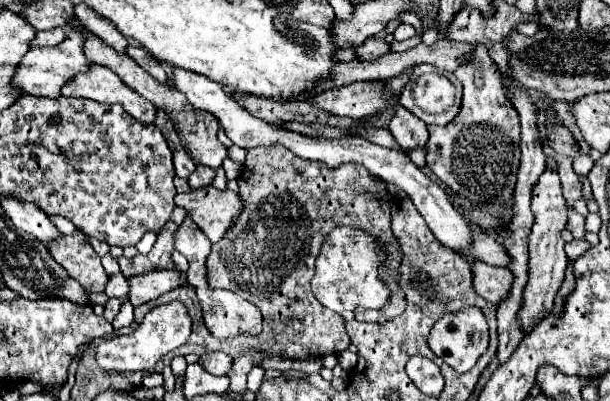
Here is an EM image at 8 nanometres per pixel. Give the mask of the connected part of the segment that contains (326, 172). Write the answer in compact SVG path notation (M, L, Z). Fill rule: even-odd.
M257 147L257 149L247 151L243 171L237 181L239 181L239 199L243 201L243 209L233 219L225 237L211 247L211 253L207 257L207 281L213 289L229 289L229 291L241 295L243 299L251 301L253 305L257 305L263 315L263 331L259 333L259 337L237 335L231 339L215 339L213 335L205 335L203 327L193 327L193 335L189 337L187 345L165 355L161 361L163 365L167 365L175 355L187 355L187 353L205 355L211 351L223 351L233 357L233 355L243 355L243 351L247 351L247 349L257 349L269 357L285 355L285 357L293 357L293 359L317 359L317 357L323 357L329 353L339 355L343 349L347 349L351 345L351 339L345 331L345 319L341 315L325 309L313 297L311 285L309 285L309 281L315 273L313 263L319 255L323 235L327 231L331 231L331 227L337 227L337 225L359 227L359 229L371 231L373 235L379 237L387 253L385 260L387 270L384 281L393 291L387 311L385 309L381 309L381 311L359 309L359 311L355 311L355 319L385 323L405 311L405 295L403 295L400 284L402 253L397 237L391 231L391 213L389 213L393 195L387 191L387 187L383 183L375 183L367 169L363 169L355 163L345 163L345 165L331 169L331 167L325 167L323 163L299 159L297 155L291 155L291 151L287 151L283 147Z

